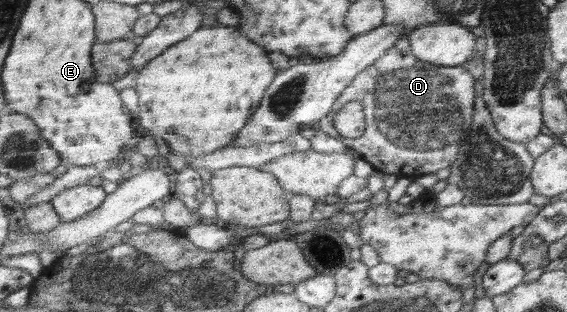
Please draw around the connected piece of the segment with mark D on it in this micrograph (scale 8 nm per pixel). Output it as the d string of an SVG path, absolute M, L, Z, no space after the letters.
M403 37L390 49L385 52L385 55L378 59L373 65L370 65L368 69L362 71L352 82L352 86L347 87L343 94L337 102L333 106L331 110L331 117L329 119L329 115L325 117L325 119L321 119L321 129L331 135L331 137L339 137L340 133L334 124L334 117L337 115L337 112L343 107L343 105L347 105L347 103L351 103L351 101L357 101L357 103L361 103L364 107L364 114L366 115L366 131L357 139L351 139L344 137L344 143L353 150L357 151L358 154L365 158L371 165L373 165L375 171L379 174L385 173L394 173L397 177L407 177L410 179L415 179L417 177L421 177L421 175L425 175L426 173L437 173L439 169L447 169L447 167L452 167L452 165L457 161L458 155L460 153L460 149L463 146L463 143L469 137L469 134L472 132L471 123L473 123L473 105L475 105L475 82L476 79L468 72L468 69L465 66L437 66L435 64L426 62L425 60L420 60L412 50L412 43L408 37Z

